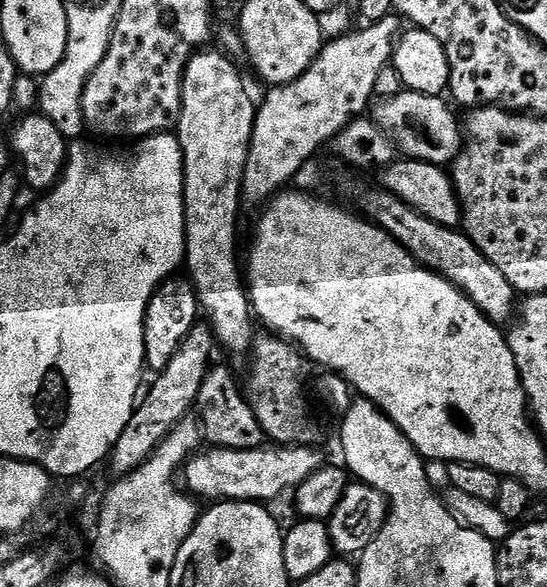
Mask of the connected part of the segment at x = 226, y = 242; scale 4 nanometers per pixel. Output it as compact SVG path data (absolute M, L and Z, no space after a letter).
M196 52L183 72L183 102L177 126L179 146L183 152L183 214L185 215L185 273L199 297L199 308L210 325L216 342L231 353L250 354L257 330L251 326L251 298L241 276L241 257L235 254L235 236L239 233L239 205L243 191L243 172L251 146L256 102L251 102L247 85L239 69L219 53Z

